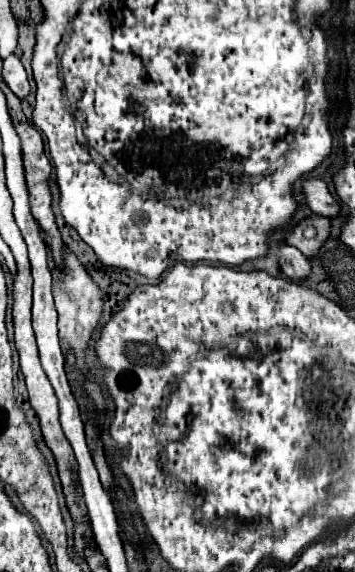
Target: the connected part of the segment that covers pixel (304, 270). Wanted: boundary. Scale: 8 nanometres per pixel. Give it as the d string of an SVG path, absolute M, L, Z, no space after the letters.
M285 242L279 244L279 266L281 266L281 272L291 280L307 278L307 274L311 270L309 260L297 248L293 248Z

